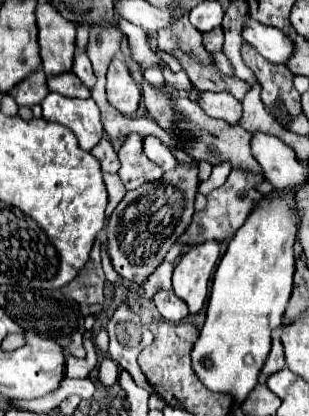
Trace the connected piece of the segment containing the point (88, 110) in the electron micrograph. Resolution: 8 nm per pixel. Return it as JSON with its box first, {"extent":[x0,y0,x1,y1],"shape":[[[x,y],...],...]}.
{"extent":[42,93,104,151],"shape":[[[50,93],[42,101],[42,115],[48,121],[70,127],[78,137],[78,145],[86,151],[92,151],[92,147],[104,137],[100,109],[94,99],[68,99],[60,93]]]}

